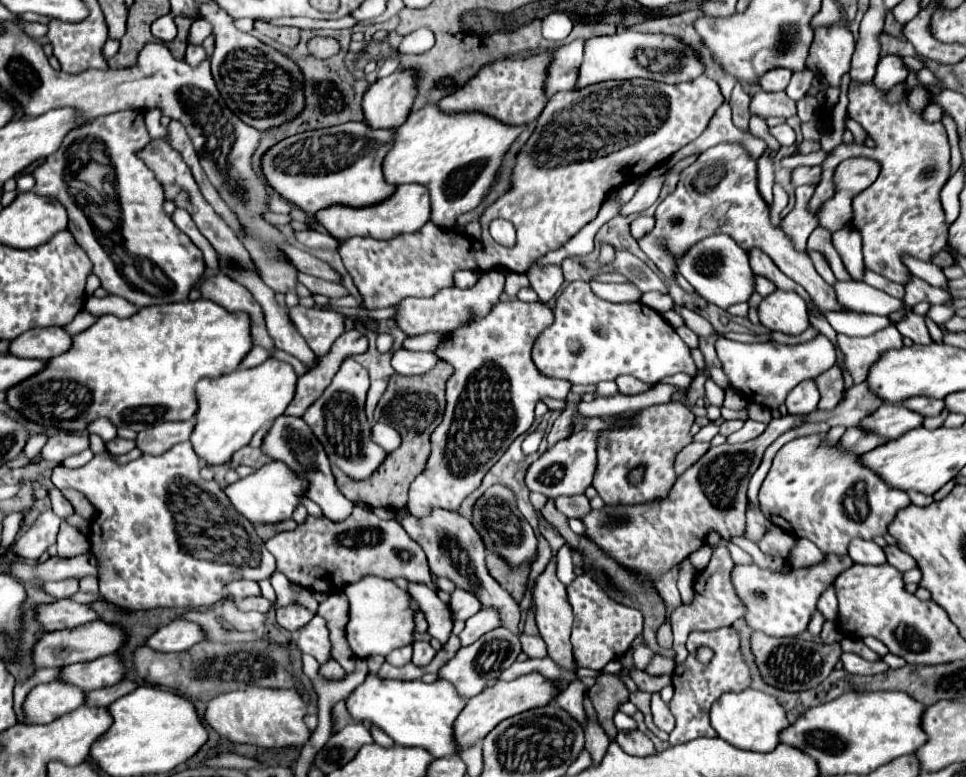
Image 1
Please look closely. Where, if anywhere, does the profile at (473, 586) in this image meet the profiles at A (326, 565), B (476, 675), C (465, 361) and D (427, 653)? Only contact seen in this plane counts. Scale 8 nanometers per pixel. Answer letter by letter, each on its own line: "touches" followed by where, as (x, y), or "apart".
A: touches (417, 544)
B: touches (509, 630)
C: touches (432, 508)
D: apart

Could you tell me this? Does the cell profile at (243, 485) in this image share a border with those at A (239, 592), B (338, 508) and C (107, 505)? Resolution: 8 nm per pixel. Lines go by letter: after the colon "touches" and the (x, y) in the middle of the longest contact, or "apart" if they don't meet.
A: apart
B: touches (293, 472)
C: touches (234, 508)

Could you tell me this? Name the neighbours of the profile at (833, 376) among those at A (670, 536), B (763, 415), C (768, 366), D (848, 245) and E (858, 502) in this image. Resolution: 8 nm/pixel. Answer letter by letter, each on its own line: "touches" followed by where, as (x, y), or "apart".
A: touches (834, 406)
B: apart
C: touches (825, 370)
D: apart
E: apart

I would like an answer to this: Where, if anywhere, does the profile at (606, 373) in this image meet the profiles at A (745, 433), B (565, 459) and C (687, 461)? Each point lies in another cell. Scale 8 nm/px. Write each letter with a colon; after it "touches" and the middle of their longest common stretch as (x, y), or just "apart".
A: apart
B: apart
C: apart

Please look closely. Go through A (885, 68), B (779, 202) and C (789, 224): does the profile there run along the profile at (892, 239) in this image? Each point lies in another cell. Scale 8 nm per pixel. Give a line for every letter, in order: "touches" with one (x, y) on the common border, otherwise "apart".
A: touches (877, 87)
B: apart
C: touches (809, 201)

